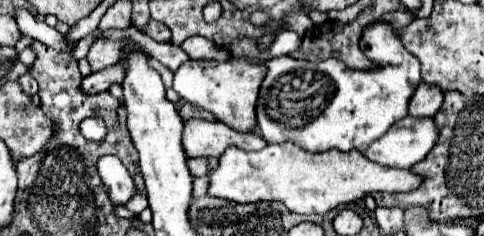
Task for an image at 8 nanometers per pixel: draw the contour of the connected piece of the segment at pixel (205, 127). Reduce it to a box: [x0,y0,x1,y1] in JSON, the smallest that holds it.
[183,118,267,158]

